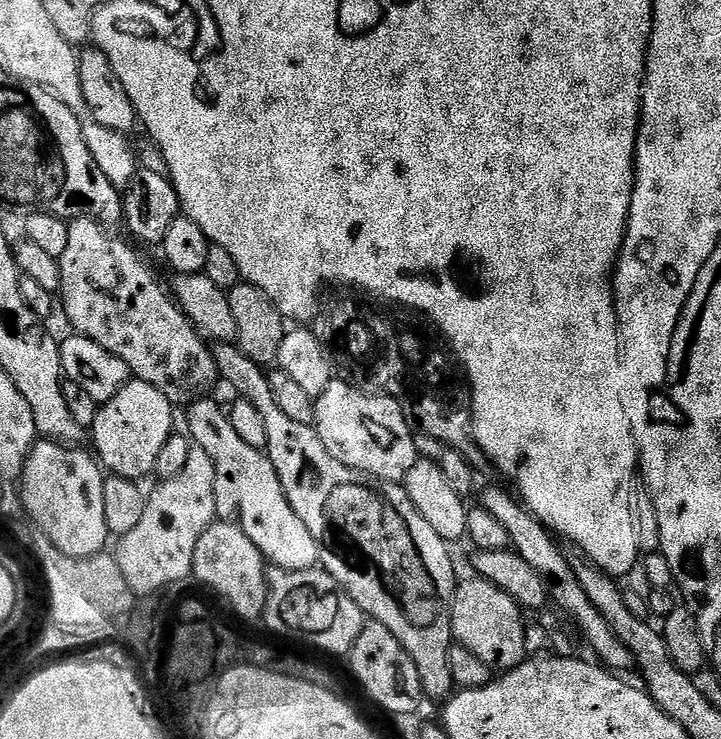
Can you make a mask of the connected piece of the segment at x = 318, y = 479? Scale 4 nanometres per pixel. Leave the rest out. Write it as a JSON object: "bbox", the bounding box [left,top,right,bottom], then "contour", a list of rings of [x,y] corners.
{"bbox":[211,343,458,702],"contour":[[[217,343],[211,349],[211,354],[216,363],[217,377],[223,383],[225,380],[260,415],[260,420],[264,423],[266,455],[279,476],[284,496],[290,502],[291,508],[319,544],[319,565],[348,593],[349,598],[361,608],[365,617],[382,622],[382,626],[386,626],[386,630],[390,630],[390,634],[394,634],[394,638],[402,642],[406,654],[410,654],[418,670],[418,678],[422,682],[425,697],[429,701],[431,699],[440,700],[439,702],[447,701],[454,692],[450,674],[450,650],[454,647],[452,595],[458,587],[457,565],[452,560],[447,563],[429,563],[418,554],[404,520],[397,512],[392,512],[388,500],[392,496],[396,496],[396,500],[398,498],[402,500],[405,493],[403,487],[382,482],[373,475],[362,474],[358,470],[339,466],[322,468],[323,448],[316,428],[311,424],[294,422],[286,418],[286,414],[282,414],[278,402],[274,402],[274,390],[269,373],[258,362],[254,362],[254,358],[246,358],[239,344]]]}

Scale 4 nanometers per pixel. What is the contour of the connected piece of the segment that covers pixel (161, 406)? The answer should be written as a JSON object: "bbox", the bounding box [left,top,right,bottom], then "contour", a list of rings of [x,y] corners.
{"bbox":[90,379,174,482],"contour":[[[131,379],[110,402],[100,405],[90,430],[90,440],[96,447],[99,463],[113,476],[121,476],[139,482],[143,476],[152,476],[156,470],[158,454],[162,446],[174,435],[172,428],[174,405],[161,390],[155,389],[144,380]]]}

